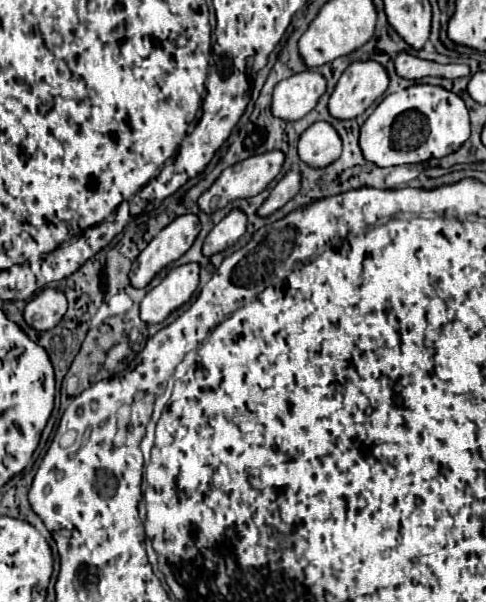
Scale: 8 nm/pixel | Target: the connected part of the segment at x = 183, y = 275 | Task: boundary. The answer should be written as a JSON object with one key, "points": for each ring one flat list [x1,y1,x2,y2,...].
{"points":[[185,264,173,268,167,278,147,292,141,302,141,320,147,324,161,324,173,310,187,304,199,286,199,266]]}

